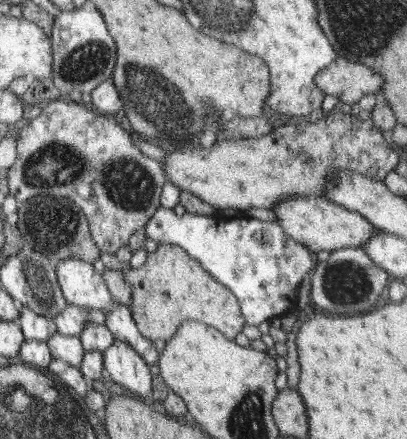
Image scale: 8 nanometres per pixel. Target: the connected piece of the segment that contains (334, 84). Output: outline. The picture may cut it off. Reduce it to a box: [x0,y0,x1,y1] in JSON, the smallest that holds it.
[315,58,382,104]

